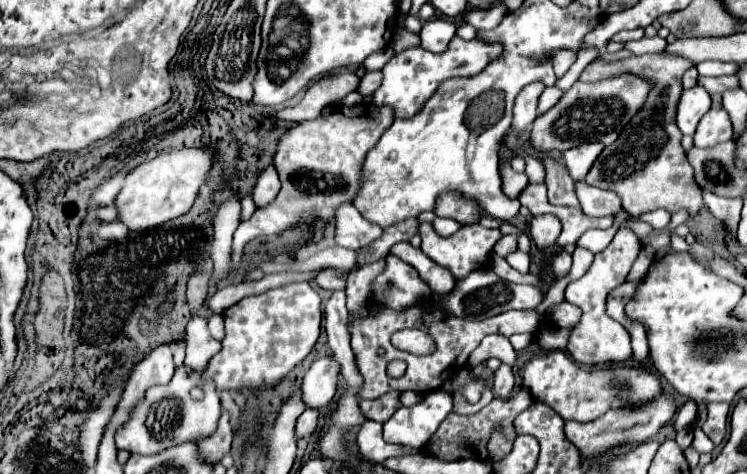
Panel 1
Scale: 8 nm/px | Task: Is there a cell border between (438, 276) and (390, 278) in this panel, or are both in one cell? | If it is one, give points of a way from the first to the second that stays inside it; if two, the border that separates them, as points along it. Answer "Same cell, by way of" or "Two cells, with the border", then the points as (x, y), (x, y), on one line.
Two cells, with the border (389, 254), (397, 256), (405, 261), (405, 263), (412, 265), (425, 280), (425, 283), (429, 285), (434, 296)

